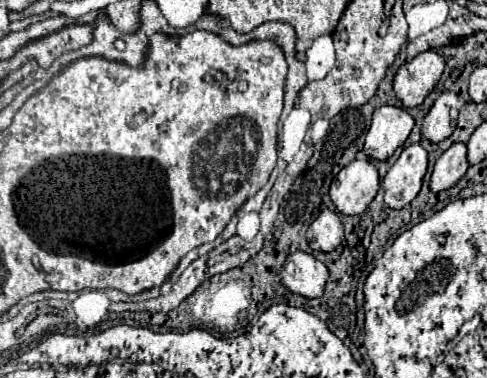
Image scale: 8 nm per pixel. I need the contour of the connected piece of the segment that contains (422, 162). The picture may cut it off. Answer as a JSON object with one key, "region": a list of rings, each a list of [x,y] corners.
{"region":[[[420,143],[408,145],[384,177],[384,201],[390,209],[406,207],[420,191],[428,169],[428,153]]]}

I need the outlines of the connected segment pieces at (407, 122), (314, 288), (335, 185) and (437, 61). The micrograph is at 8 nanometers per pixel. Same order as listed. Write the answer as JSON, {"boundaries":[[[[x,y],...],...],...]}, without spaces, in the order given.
{"boundaries":[[[[392,105],[378,107],[364,139],[364,153],[370,159],[386,161],[400,145],[404,145],[412,127],[414,119],[406,109]]],[[[296,251],[288,255],[282,269],[282,285],[302,297],[322,297],[328,281],[328,269],[310,253]]],[[[368,159],[352,161],[330,185],[330,199],[342,215],[360,215],[378,193],[378,171]]],[[[424,51],[420,55],[416,55],[412,61],[406,61],[398,69],[398,73],[394,77],[394,93],[400,99],[402,107],[412,109],[412,107],[422,105],[424,99],[426,99],[426,95],[436,87],[442,71],[444,71],[444,57],[440,57],[436,51]]]]}

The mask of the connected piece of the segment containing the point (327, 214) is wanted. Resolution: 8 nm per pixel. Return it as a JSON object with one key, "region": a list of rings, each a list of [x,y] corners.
{"region":[[[324,209],[308,227],[306,239],[314,251],[324,251],[324,253],[334,251],[344,239],[344,227],[338,215],[330,209]]]}

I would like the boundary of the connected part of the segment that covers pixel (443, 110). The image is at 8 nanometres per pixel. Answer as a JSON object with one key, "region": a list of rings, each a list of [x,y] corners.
{"region":[[[444,91],[436,99],[436,103],[428,111],[428,115],[424,117],[422,137],[428,139],[430,143],[440,143],[442,139],[450,137],[452,131],[456,129],[456,119],[458,119],[460,107],[462,107],[460,97],[456,93]]]}

